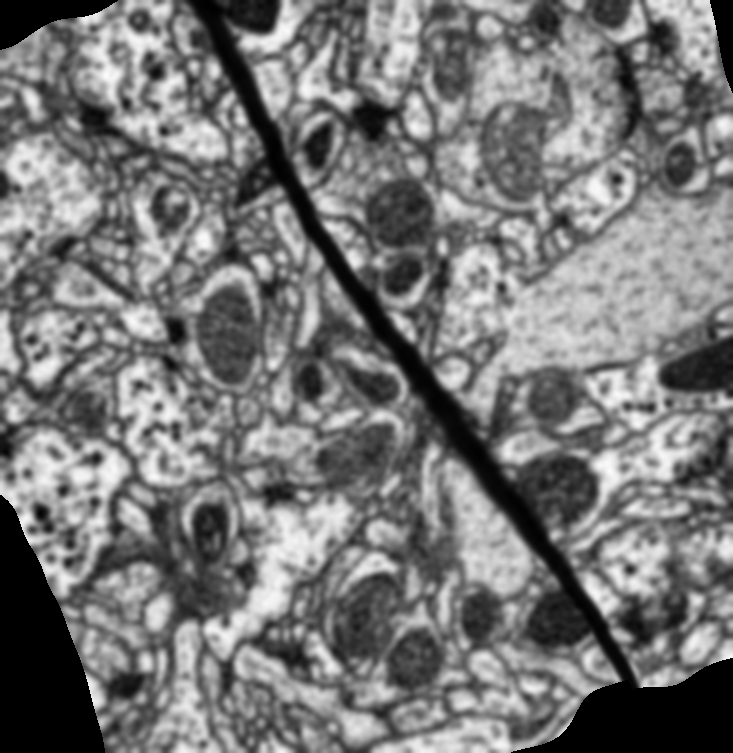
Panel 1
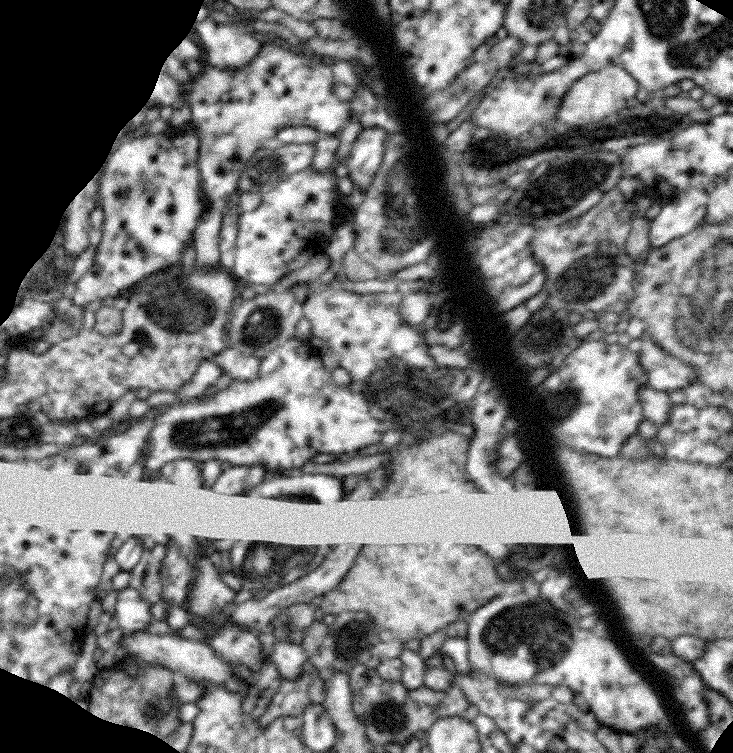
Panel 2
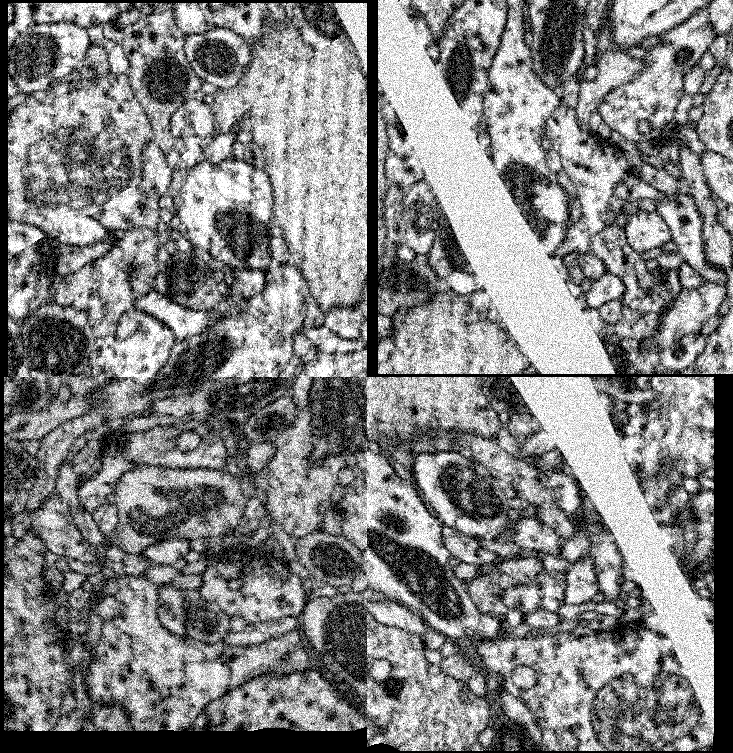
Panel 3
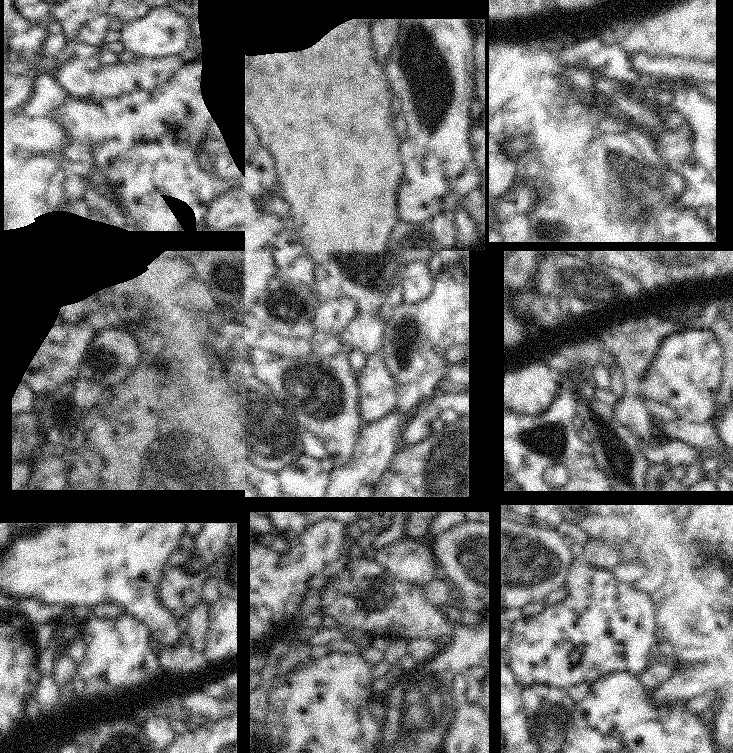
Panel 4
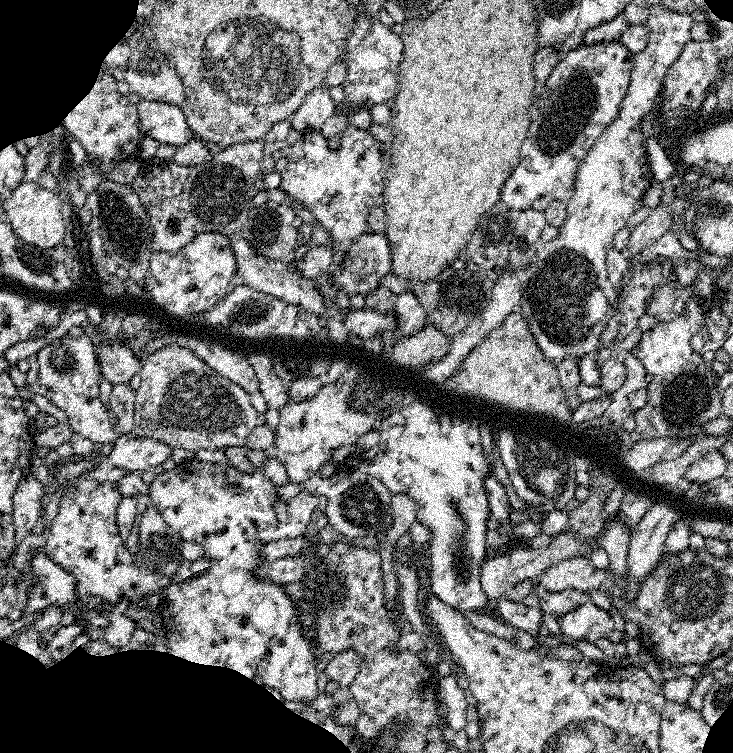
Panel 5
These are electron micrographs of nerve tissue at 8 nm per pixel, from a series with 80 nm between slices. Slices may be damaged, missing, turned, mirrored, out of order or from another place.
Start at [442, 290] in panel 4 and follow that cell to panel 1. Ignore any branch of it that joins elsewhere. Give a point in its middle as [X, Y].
[465, 739]

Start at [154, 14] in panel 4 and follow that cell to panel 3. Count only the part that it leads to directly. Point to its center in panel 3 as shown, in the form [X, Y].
[581, 584]

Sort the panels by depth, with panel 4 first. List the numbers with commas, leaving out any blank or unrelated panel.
4, 1, 5, 2, 3

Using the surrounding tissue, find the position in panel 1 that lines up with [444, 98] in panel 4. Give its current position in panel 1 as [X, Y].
[707, 382]

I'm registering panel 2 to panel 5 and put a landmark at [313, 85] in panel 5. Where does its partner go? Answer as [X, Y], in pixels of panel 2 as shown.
[686, 366]

